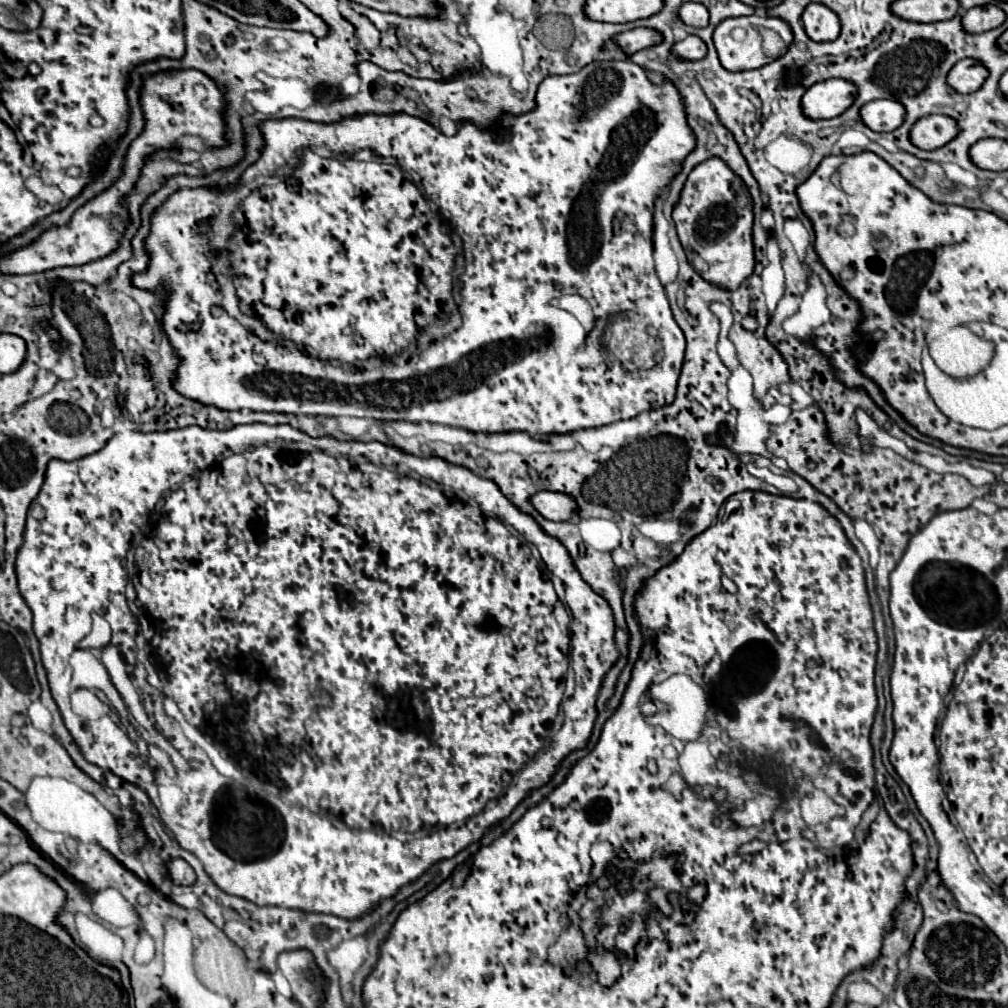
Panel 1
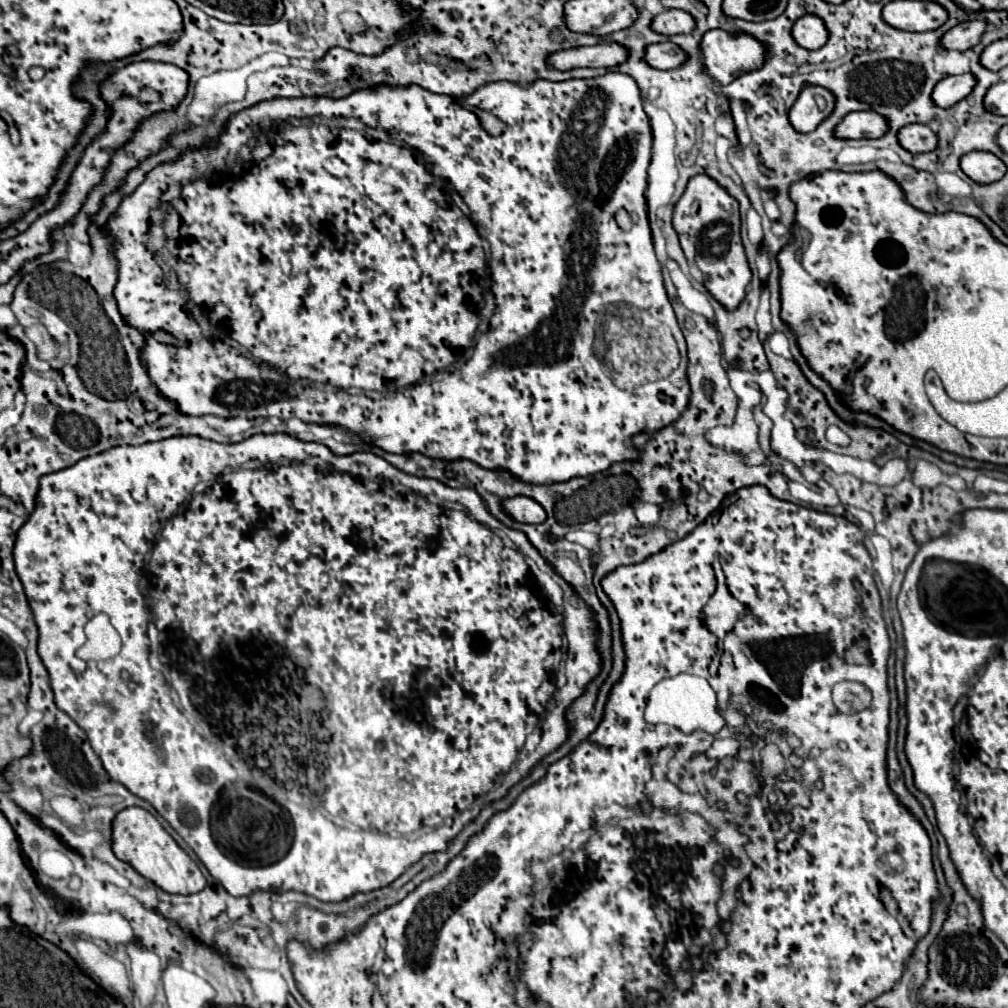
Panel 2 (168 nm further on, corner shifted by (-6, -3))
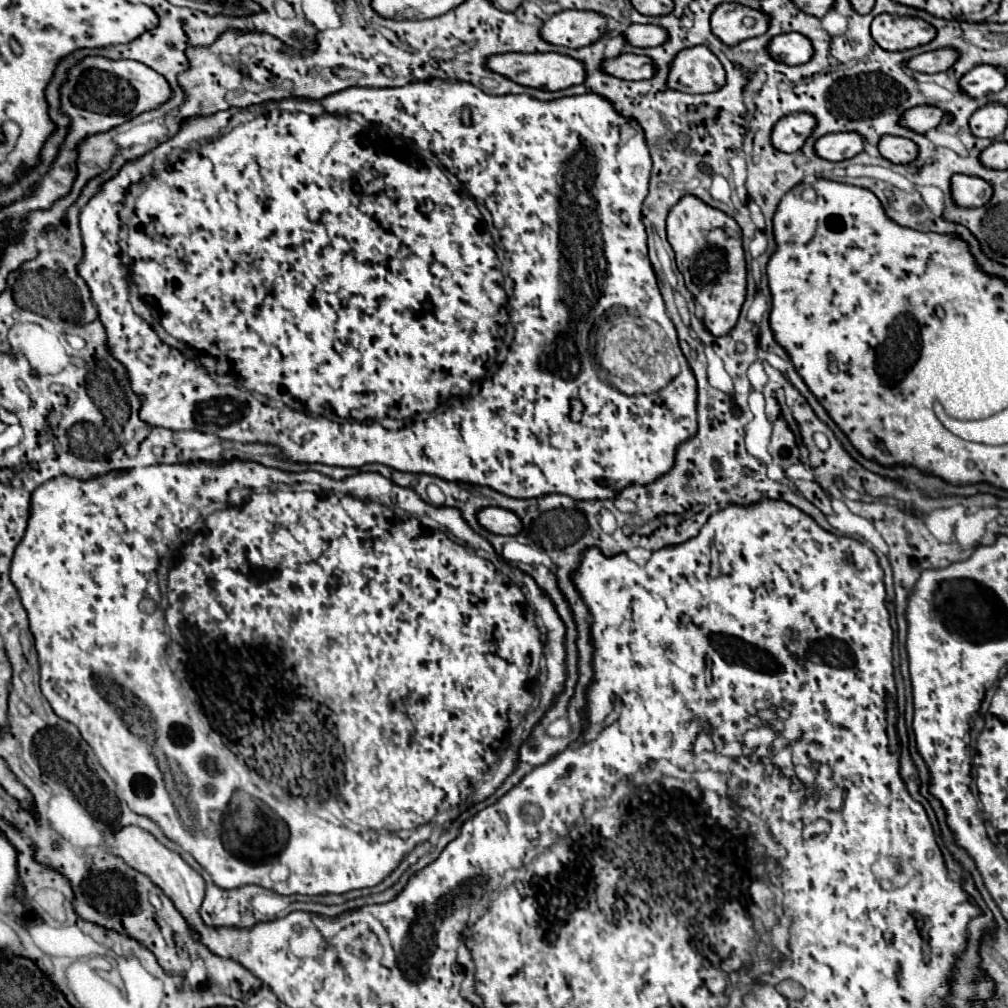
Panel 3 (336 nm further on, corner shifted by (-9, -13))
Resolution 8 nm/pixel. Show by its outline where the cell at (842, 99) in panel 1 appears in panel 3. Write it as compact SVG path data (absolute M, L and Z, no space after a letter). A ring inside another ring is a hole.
M789 114L781 118L771 130L771 144L779 152L797 152L807 136L815 128L815 118L811 114Z

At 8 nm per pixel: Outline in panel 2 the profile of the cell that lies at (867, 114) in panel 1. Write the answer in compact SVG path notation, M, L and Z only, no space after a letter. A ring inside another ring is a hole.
M850 112L838 126L836 136L840 138L880 138L888 132L888 120L878 112Z

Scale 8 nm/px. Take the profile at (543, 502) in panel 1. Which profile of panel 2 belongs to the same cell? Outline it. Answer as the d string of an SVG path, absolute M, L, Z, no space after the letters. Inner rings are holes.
M514 496L510 500L504 500L504 510L516 518L518 522L528 522L528 524L540 524L546 520L546 512L536 500L528 496Z

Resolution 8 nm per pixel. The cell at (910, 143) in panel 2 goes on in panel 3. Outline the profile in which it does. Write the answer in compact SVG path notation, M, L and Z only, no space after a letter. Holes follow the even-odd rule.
M883 136L877 148L879 148L879 154L891 164L909 164L917 158L917 146L907 138Z

